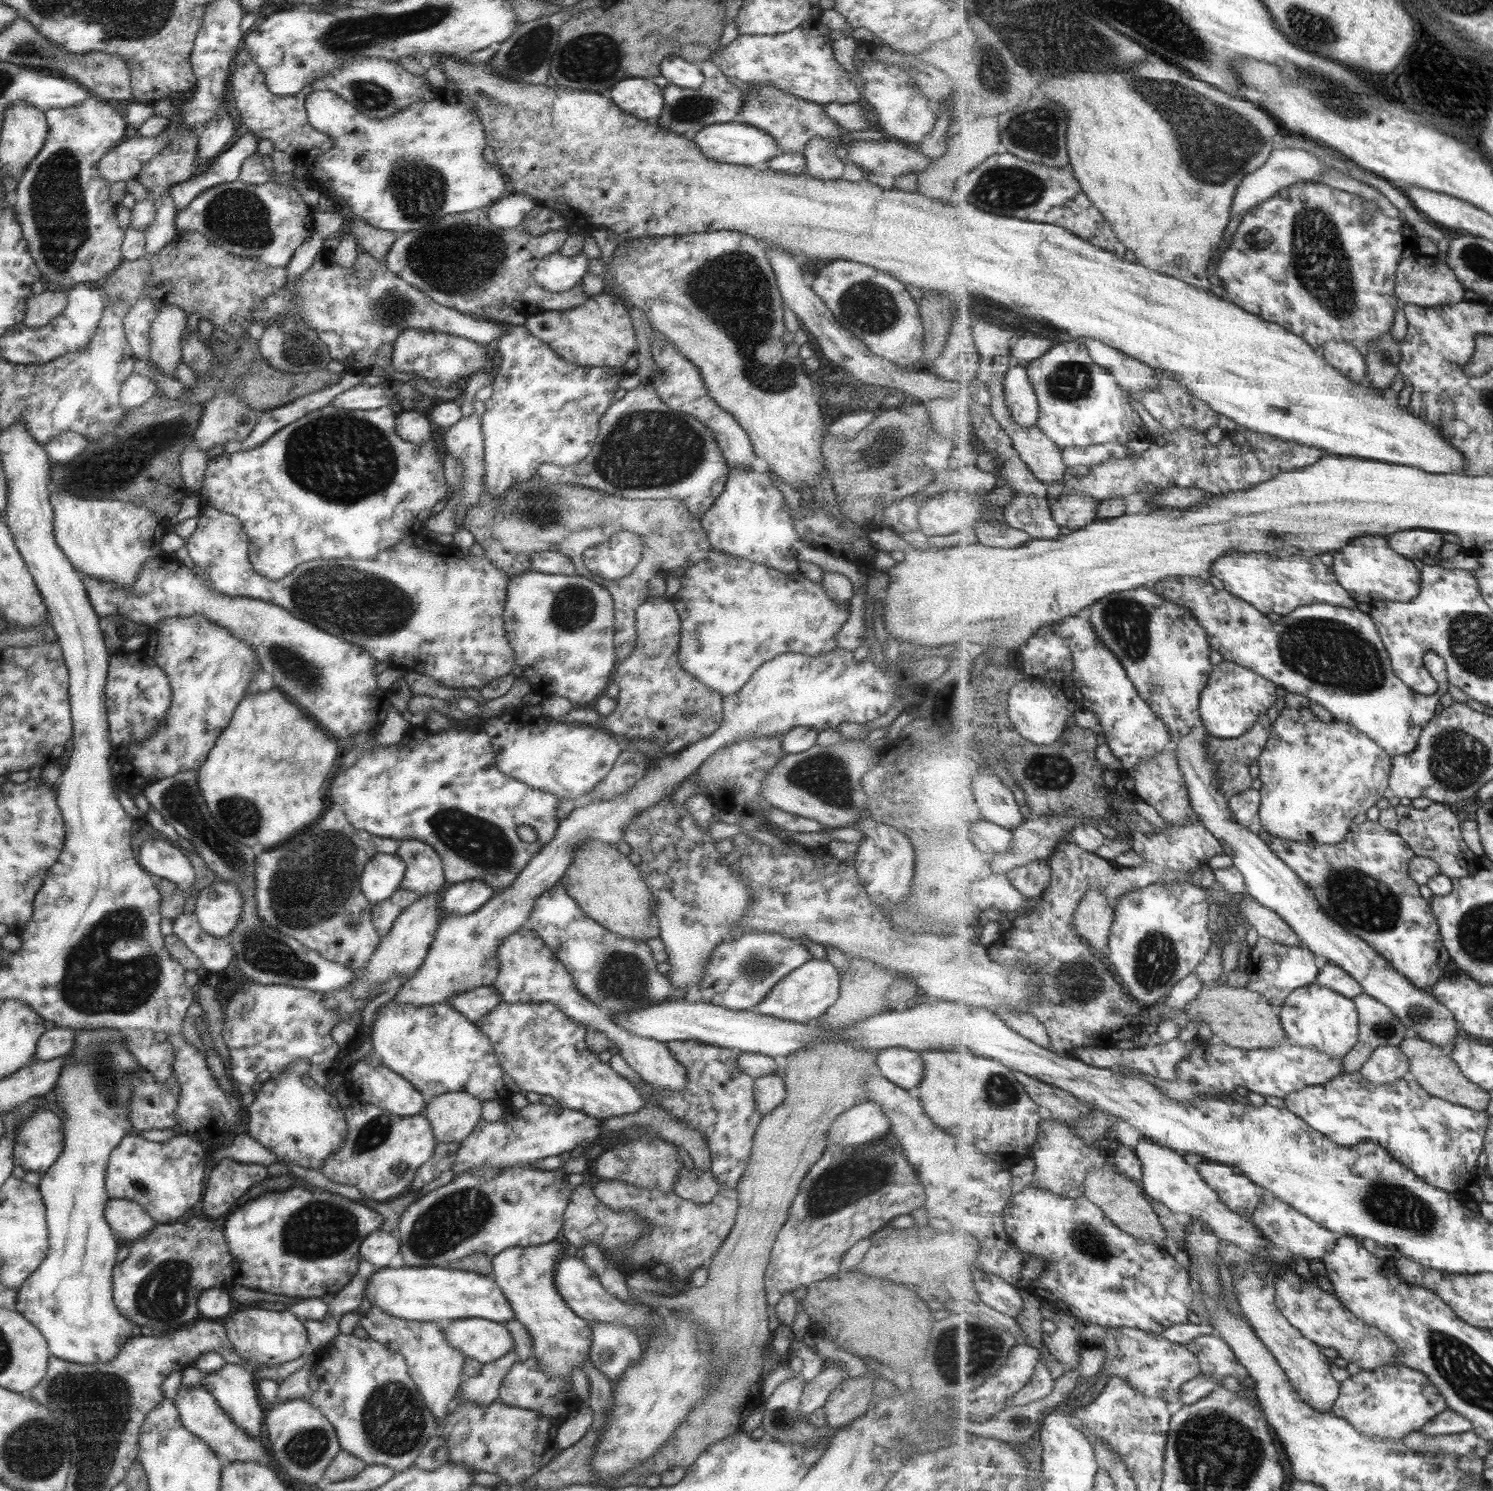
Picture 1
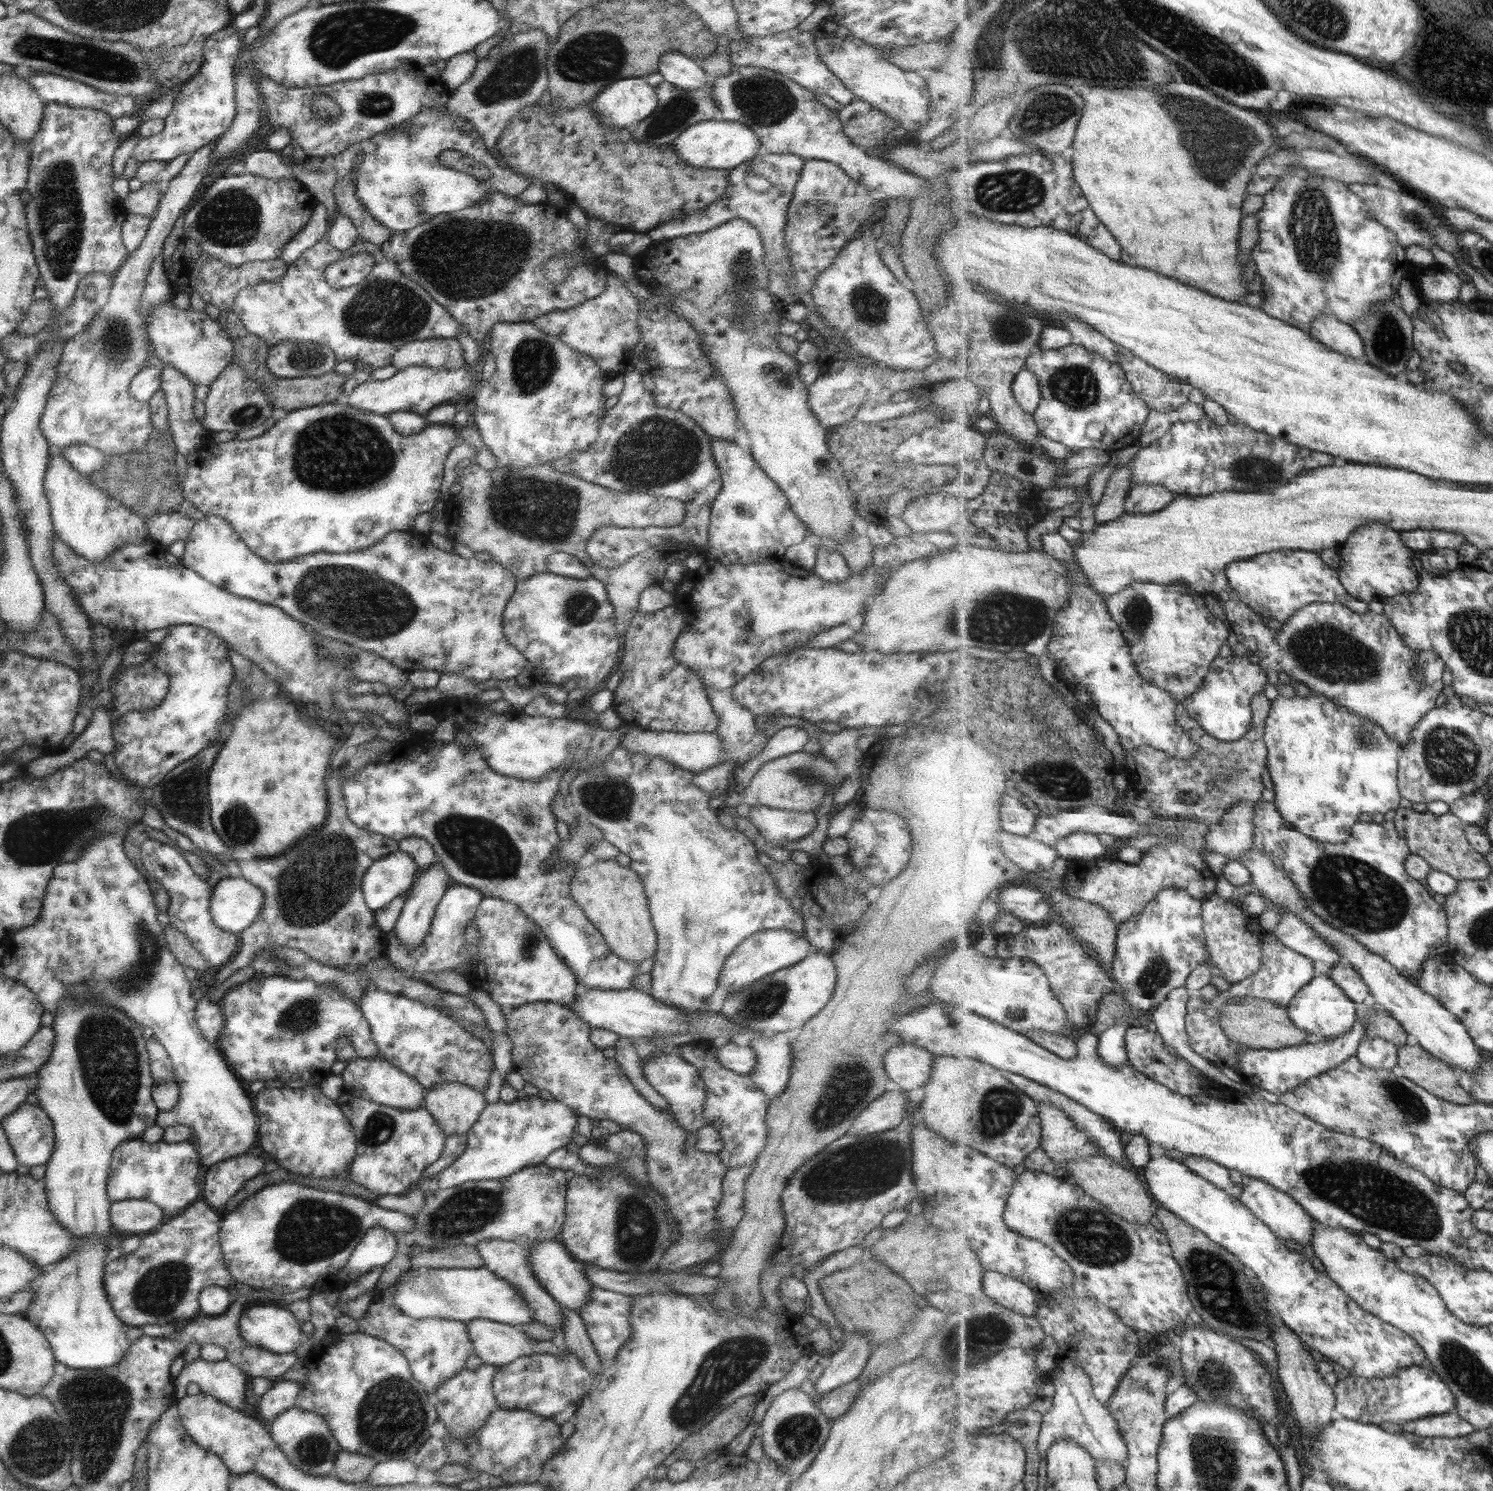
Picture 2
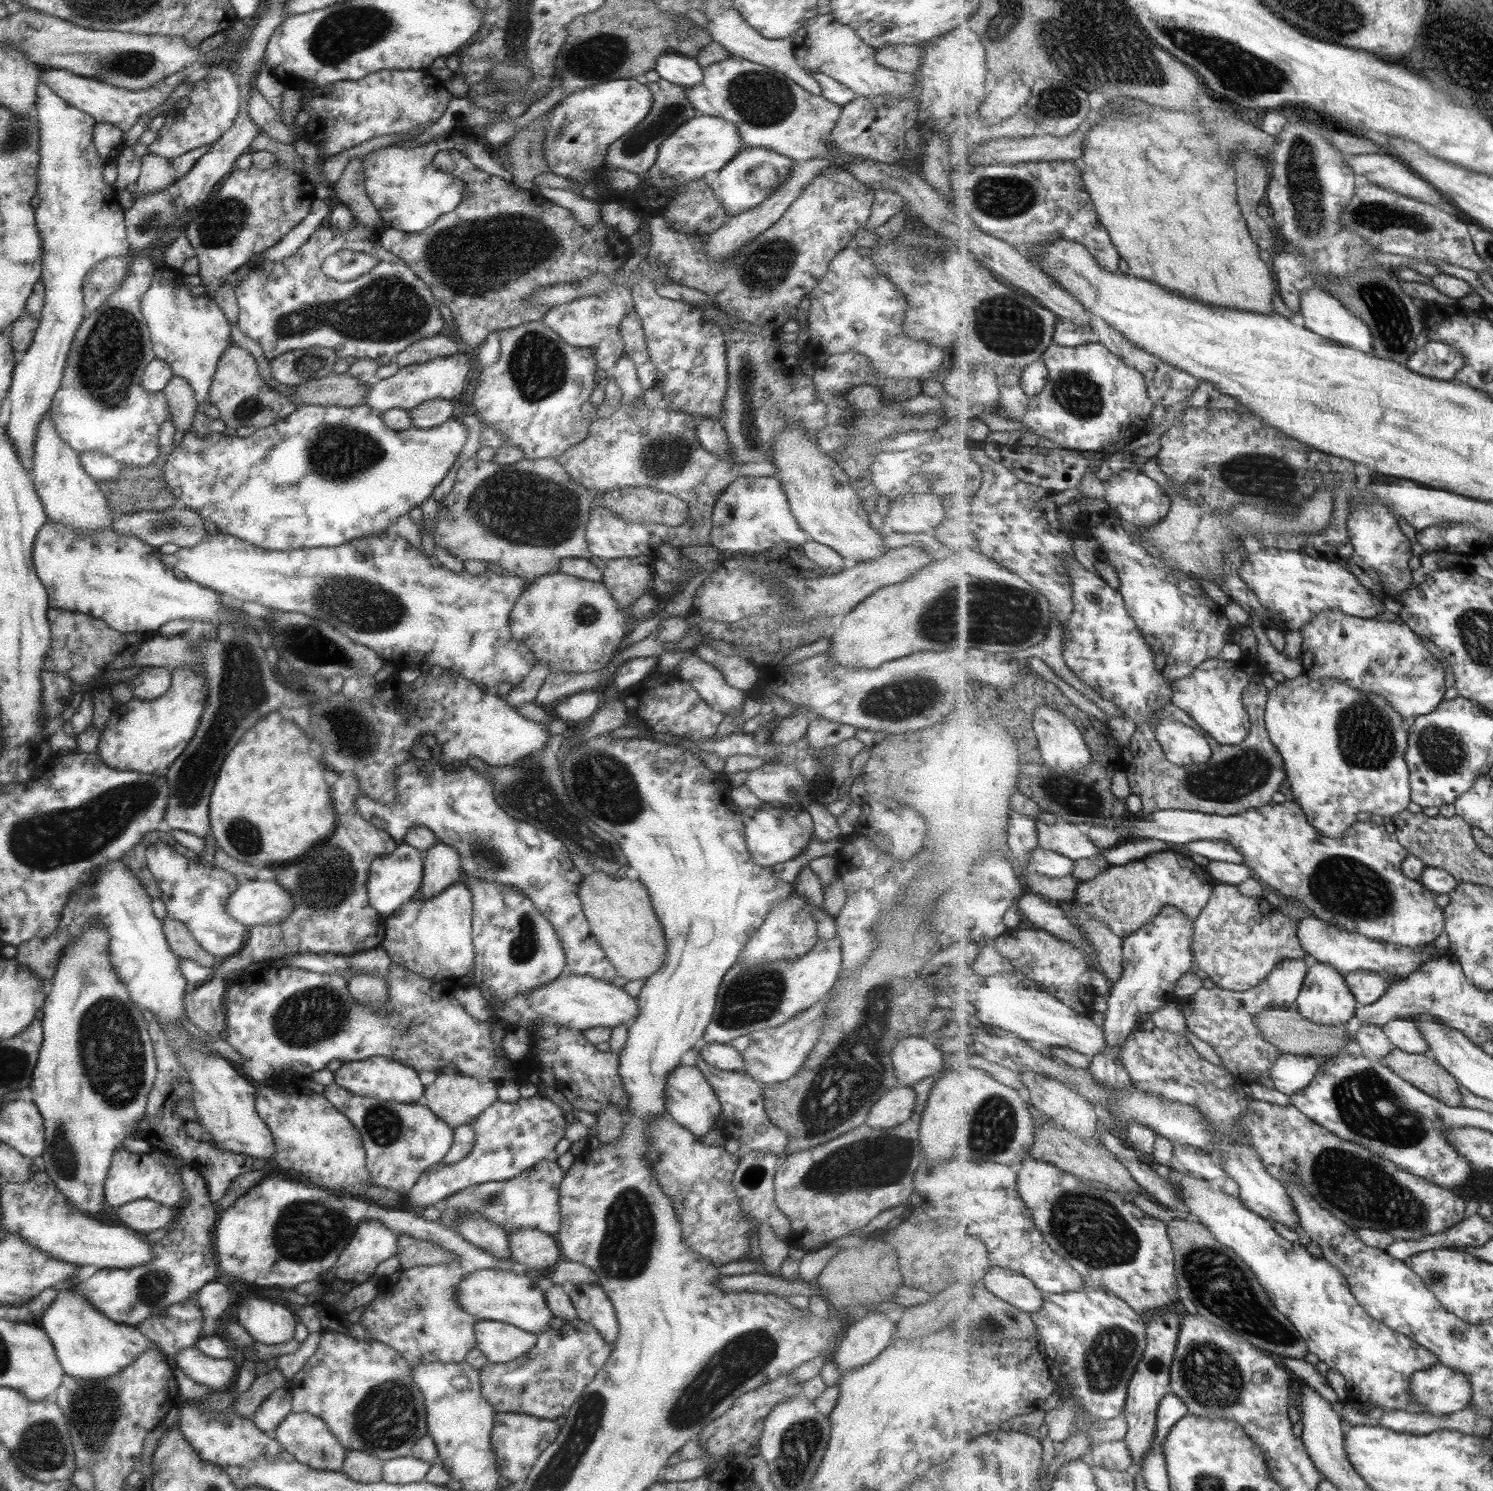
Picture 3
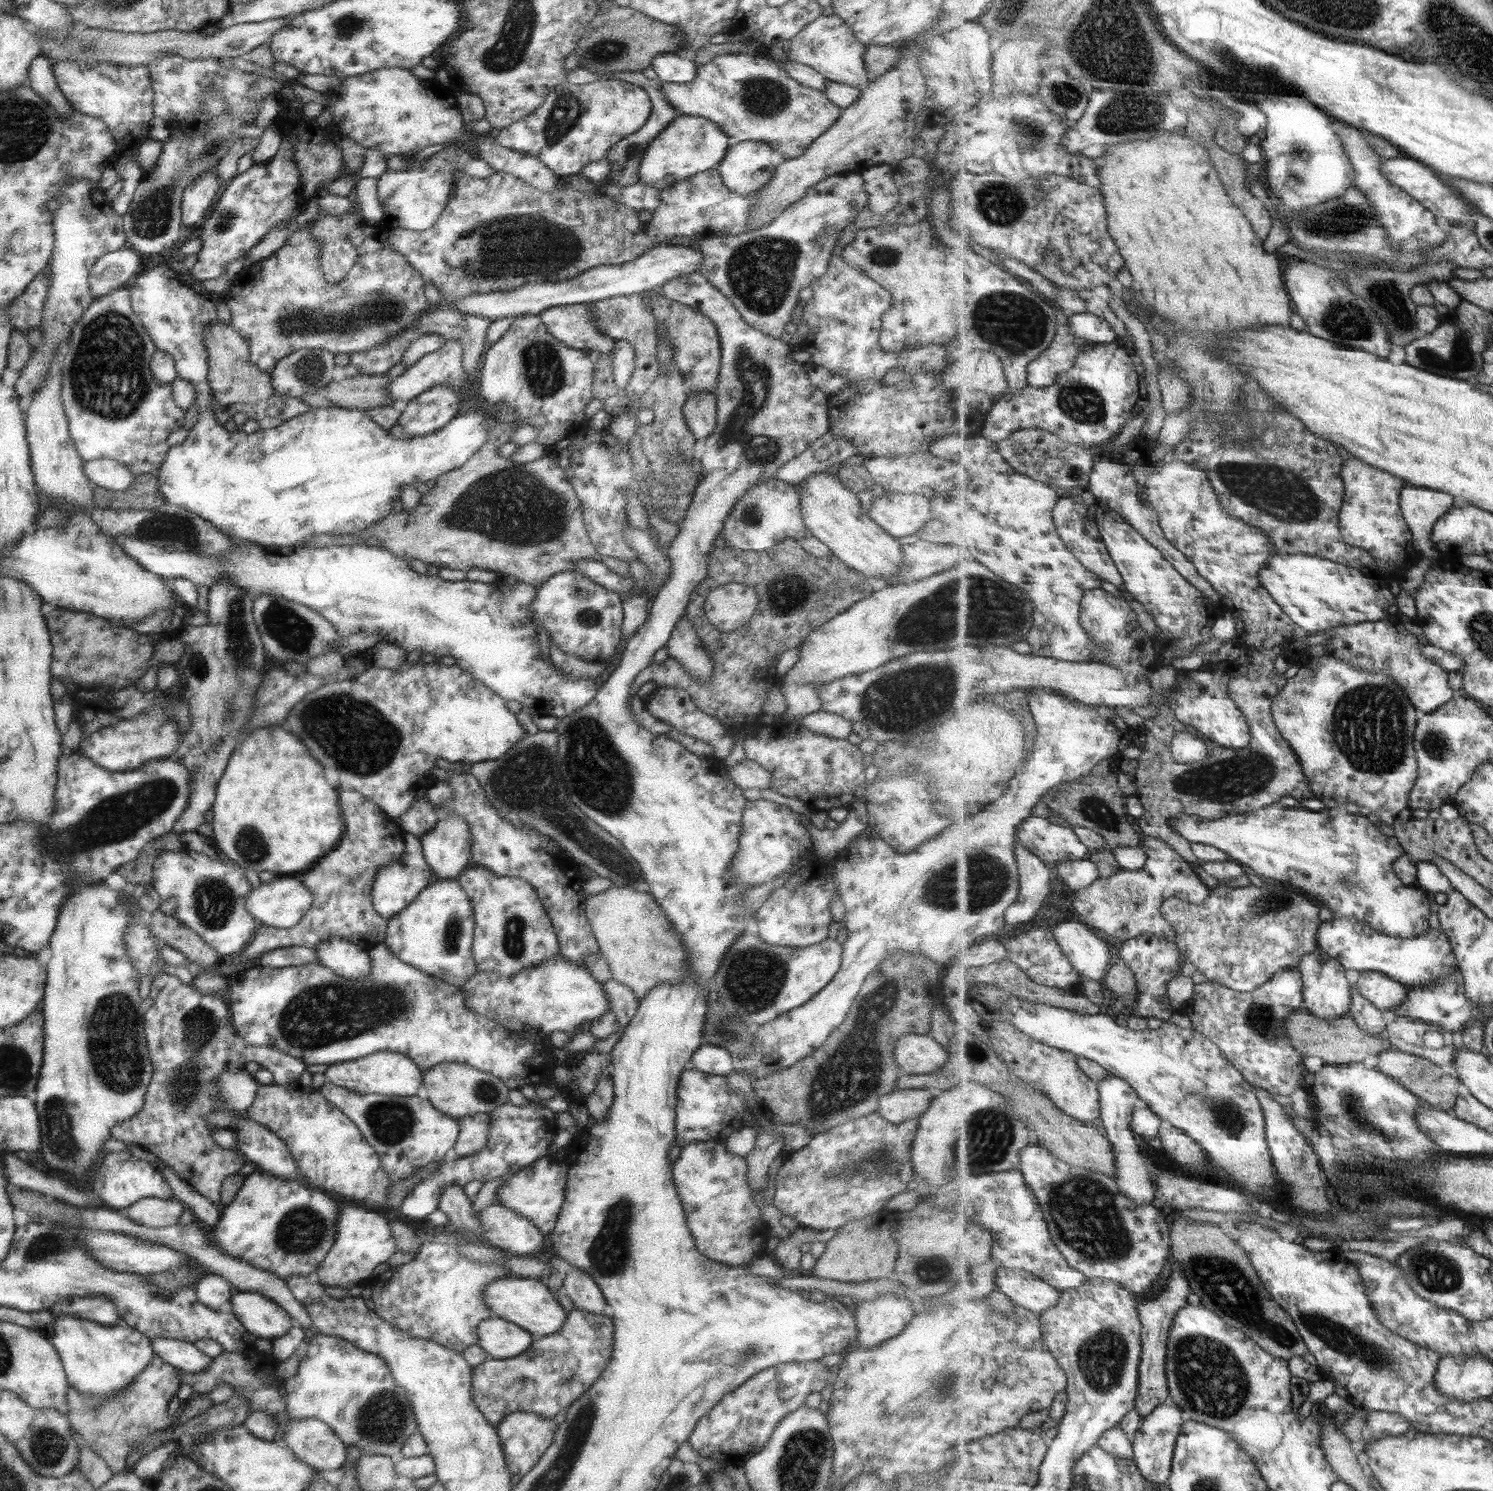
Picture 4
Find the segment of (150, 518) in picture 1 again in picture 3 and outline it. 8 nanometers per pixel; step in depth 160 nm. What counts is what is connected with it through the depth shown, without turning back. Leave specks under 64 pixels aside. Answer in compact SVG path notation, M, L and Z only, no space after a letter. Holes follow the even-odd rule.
M48 412L38 424L32 449L28 477L44 508L46 520L70 526L81 534L109 529L115 515L107 506L102 490L97 481L81 468L78 454L57 436Z

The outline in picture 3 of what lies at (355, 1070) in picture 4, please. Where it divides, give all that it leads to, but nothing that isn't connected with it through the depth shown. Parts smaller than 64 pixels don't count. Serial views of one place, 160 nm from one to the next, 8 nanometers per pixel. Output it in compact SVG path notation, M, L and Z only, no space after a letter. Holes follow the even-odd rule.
M379 1056L341 1064L333 1072L333 1082L355 1096L407 1104L415 1103L424 1090L423 1084L419 1082L418 1072L413 1068Z

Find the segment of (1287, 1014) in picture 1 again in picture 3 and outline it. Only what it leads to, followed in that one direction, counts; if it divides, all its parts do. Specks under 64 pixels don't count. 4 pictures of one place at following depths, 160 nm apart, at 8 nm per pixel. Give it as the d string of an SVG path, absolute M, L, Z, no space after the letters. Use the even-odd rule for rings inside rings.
M1317 961L1308 970L1306 984L1298 996L1295 1009L1315 1024L1337 1026L1348 1023L1356 1015L1358 1007L1358 999L1351 992L1344 974L1330 964Z

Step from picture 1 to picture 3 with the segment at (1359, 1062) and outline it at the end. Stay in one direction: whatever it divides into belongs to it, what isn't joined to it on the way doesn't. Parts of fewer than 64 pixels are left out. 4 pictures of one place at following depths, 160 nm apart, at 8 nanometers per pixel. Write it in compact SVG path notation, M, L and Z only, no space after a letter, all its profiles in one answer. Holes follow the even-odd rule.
M1411 1018L1395 1019L1388 1022L1382 1029L1395 1043L1395 1047L1409 1054L1425 1054L1429 1049L1425 1037Z

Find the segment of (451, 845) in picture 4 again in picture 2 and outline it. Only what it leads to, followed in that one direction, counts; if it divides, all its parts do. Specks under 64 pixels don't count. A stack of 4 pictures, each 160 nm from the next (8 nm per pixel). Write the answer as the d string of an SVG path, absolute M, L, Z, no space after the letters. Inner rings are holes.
M437 860L427 869L415 876L412 885L405 894L404 903L399 911L399 916L391 928L394 937L405 948L416 948L416 946L422 944L422 940L428 933L435 907L441 896L443 896L444 890L447 890L451 884L452 883L444 873L440 862Z

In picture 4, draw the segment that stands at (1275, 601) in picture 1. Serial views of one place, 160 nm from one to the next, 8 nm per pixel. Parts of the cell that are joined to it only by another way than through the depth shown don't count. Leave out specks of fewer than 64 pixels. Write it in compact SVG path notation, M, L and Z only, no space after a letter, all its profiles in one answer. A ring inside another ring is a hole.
M1277 553L1270 558L1267 568L1261 570L1259 581L1269 590L1271 597L1283 608L1295 624L1307 631L1308 634L1322 633L1333 630L1341 625L1354 625L1362 622L1377 622L1389 615L1398 615L1395 594L1383 586L1374 575L1362 574L1358 568L1344 566L1343 563L1333 562L1326 558L1308 554Z

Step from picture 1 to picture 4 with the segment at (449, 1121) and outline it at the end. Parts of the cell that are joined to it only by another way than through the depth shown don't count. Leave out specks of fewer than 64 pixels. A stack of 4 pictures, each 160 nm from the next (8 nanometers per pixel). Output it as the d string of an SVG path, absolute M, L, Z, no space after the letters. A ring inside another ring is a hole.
M443 1063L433 1066L422 1075L421 1086L427 1091L427 1100L439 1113L451 1119L461 1119L482 1113L491 1113L507 1103L510 1090L501 1080L479 1072L467 1065Z

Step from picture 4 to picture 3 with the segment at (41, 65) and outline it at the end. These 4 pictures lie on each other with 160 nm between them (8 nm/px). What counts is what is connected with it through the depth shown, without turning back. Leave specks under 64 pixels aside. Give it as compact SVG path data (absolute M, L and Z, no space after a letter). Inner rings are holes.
M40 79L35 88L35 120L37 122L39 164L36 167L36 195L39 204L35 208L35 226L41 241L40 280L44 288L42 307L38 312L38 323L31 342L25 352L18 356L11 373L7 391L9 398L9 416L4 424L4 432L11 441L18 461L24 468L30 468L33 443L36 430L42 418L50 409L53 393L59 388L64 372L66 356L77 330L83 320L82 282L87 271L96 263L114 256L131 255L125 237L122 210L117 206L119 193L103 182L102 170L107 164L103 162L92 143L91 131L95 120L85 112L68 106L61 98L47 89Z

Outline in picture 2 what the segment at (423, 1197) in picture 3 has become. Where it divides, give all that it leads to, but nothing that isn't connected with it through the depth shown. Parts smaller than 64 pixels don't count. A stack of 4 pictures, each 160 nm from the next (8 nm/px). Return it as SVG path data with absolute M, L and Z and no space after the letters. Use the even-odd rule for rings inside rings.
M526 1095L510 1103L498 1100L495 1104L487 1104L465 1133L467 1148L439 1174L429 1179L419 1178L414 1188L419 1188L424 1195L433 1194L435 1190L452 1188L463 1182L503 1179L522 1168L537 1165L550 1152L571 1141L577 1116L568 1106L554 1099L545 1101L537 1095Z

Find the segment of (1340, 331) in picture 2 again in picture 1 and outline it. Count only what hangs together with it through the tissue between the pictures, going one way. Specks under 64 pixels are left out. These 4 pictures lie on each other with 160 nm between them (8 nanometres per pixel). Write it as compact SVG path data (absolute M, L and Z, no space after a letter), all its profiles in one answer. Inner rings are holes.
M1330 340L1324 344L1322 350L1327 362L1331 366L1341 371L1343 375L1347 375L1353 382L1364 384L1368 382L1367 359L1360 349L1353 344L1349 344L1342 340Z

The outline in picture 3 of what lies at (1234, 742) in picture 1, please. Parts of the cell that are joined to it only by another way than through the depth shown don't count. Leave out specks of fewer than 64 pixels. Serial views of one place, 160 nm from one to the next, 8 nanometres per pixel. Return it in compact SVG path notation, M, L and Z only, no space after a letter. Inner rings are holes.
M1251 664L1252 681L1244 692L1243 704L1250 715L1252 727L1245 741L1238 745L1224 745L1210 737L1214 756L1200 765L1174 766L1162 750L1163 746L1156 738L1154 726L1161 720L1173 720L1185 723L1190 727L1199 727L1193 718L1176 706L1169 703L1154 718L1136 728L1130 738L1129 749L1132 760L1124 767L1131 793L1138 795L1143 804L1143 816L1146 819L1158 810L1190 810L1233 816L1243 814L1249 809L1259 808L1273 800L1273 794L1279 792L1281 784L1287 780L1285 763L1275 743L1270 739L1266 727L1266 707L1270 691L1261 678L1266 670L1262 665Z

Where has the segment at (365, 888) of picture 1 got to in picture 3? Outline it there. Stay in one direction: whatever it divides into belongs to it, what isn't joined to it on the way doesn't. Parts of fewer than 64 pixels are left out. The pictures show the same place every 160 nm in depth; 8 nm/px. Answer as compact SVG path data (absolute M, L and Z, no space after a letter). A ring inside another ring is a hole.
M398 844L395 850L369 865L365 881L368 905L382 916L389 916L398 906L415 898L422 879L422 854L407 844Z

